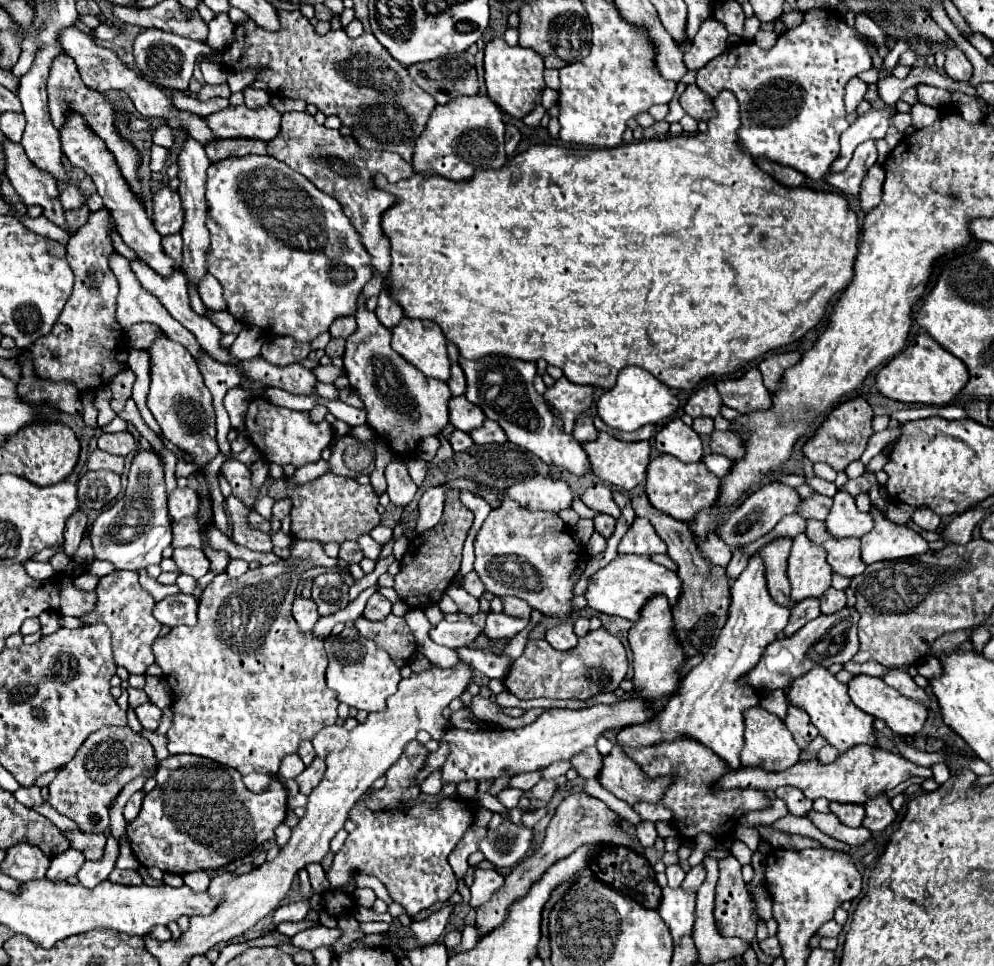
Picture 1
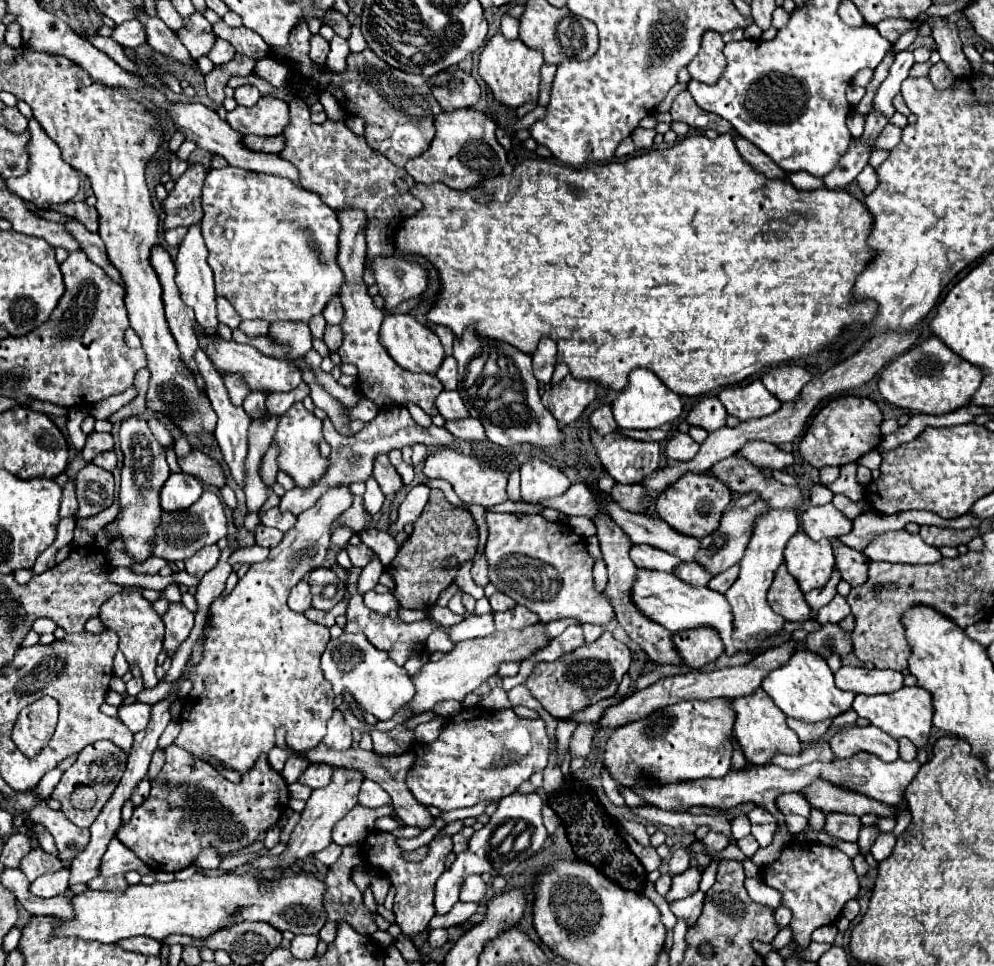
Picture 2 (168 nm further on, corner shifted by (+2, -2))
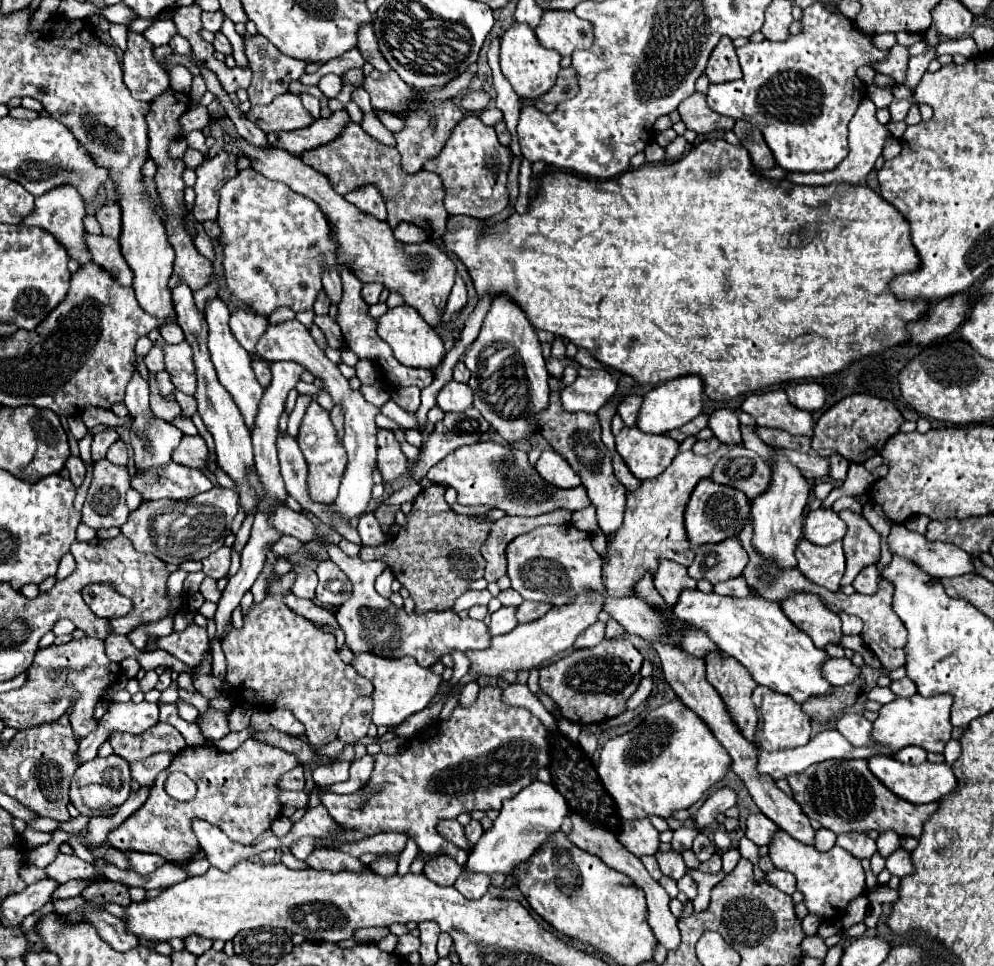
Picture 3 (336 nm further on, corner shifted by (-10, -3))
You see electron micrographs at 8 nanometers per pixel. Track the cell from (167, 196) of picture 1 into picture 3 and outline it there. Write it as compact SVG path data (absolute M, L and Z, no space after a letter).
M221 151L213 159L203 161L197 171L197 183L195 183L195 203L193 203L193 217L199 223L215 221L217 217L217 205L219 205L219 187L223 187L225 179L229 179L229 157L231 157L231 177L237 175L235 153Z

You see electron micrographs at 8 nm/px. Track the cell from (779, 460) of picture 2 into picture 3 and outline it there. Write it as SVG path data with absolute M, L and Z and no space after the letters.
M775 449L781 455L785 455L807 479L819 479L829 475L829 459L819 457L819 455L805 455L799 451L789 451L789 449Z

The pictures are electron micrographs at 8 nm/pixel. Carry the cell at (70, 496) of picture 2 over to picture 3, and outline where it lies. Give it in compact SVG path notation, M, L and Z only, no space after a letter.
M69 457L67 463L65 463L65 467L71 473L71 481L73 481L75 489L79 489L81 483L83 483L83 479L85 479L85 465L83 465L83 461L79 457Z

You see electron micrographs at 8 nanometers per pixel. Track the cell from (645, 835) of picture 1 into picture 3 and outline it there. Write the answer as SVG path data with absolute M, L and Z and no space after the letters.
M649 819L623 821L619 841L637 857L653 855L659 849L659 831L649 823Z

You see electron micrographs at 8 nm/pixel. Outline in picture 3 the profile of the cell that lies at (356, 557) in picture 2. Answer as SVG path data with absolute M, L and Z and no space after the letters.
M433 485L421 491L415 499L409 523L389 543L379 547L361 547L359 559L383 561L395 579L411 593L417 613L443 611L453 607L455 599L465 593L471 581L483 577L485 559L479 547L491 531L491 521L481 521L473 515L459 515L445 501L445 487Z

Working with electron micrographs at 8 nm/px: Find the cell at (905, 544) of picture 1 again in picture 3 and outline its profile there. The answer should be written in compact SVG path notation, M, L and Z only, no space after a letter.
M893 525L887 537L889 551L893 555L911 559L925 573L941 579L941 577L957 577L965 573L973 573L971 555L953 543L929 541L921 533L909 531L905 525Z

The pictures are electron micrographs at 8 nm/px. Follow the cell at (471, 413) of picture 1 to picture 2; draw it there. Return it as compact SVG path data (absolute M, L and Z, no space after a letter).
M443 390L437 400L435 400L435 406L439 410L439 414L445 418L445 420L451 420L451 418L467 418L467 408L463 406L463 400L459 398L457 392L449 392L449 390Z

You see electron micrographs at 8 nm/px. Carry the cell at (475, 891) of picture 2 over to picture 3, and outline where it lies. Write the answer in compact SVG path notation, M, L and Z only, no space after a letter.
M461 873L461 877L455 883L455 889L461 891L461 895L465 895L467 899L481 899L491 885L491 877L489 875L467 875Z

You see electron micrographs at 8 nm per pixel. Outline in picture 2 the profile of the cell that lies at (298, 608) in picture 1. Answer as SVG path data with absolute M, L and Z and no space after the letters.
M305 580L297 582L291 592L289 592L289 600L287 600L289 608L303 614L303 610L311 608L311 592L309 592L309 584Z

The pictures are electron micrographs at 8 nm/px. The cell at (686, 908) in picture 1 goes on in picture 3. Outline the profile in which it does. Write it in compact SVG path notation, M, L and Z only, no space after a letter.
M715 853L707 863L701 863L697 867L697 871L701 871L701 873L719 873L721 871L721 855Z

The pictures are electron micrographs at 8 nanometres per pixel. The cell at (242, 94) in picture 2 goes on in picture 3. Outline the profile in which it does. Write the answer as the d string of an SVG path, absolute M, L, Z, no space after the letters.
M263 35L245 41L245 51L253 69L253 81L247 89L251 105L269 105L277 95L287 93L289 83L297 81L309 65L283 55L269 39L263 39Z

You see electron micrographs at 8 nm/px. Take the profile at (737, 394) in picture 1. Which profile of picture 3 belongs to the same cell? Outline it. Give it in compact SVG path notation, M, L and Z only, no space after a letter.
M783 389L753 393L741 403L741 411L749 413L757 425L789 431L791 435L813 435L813 417L809 411L797 409L787 401Z

